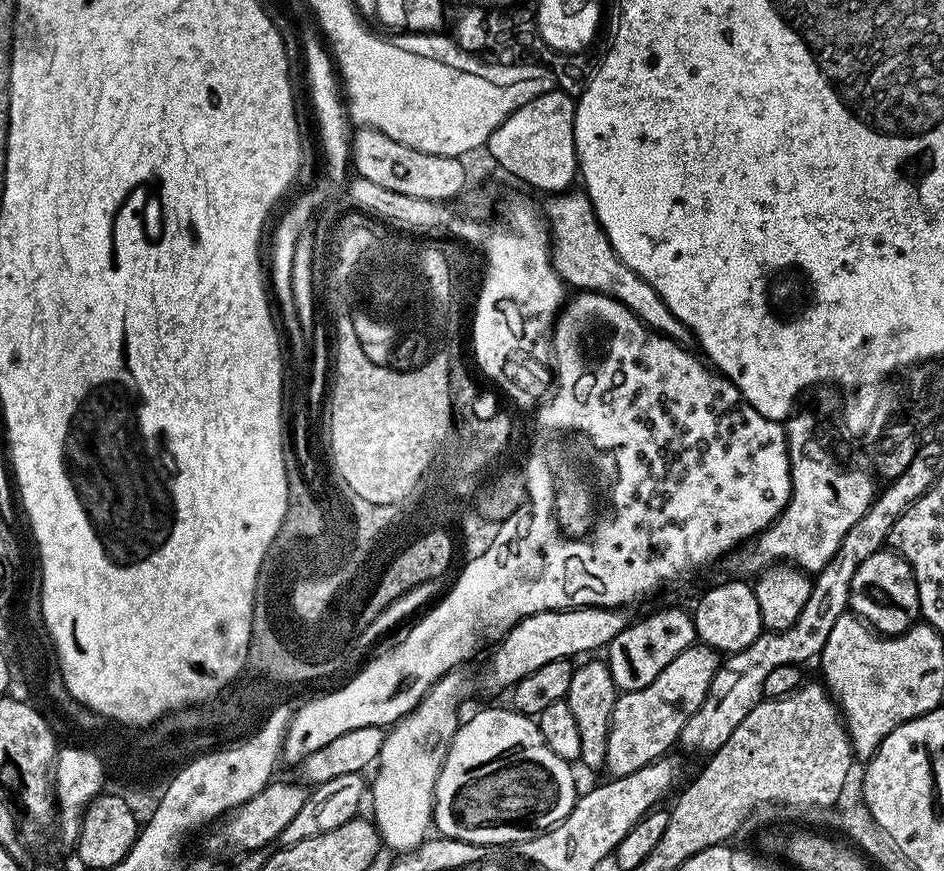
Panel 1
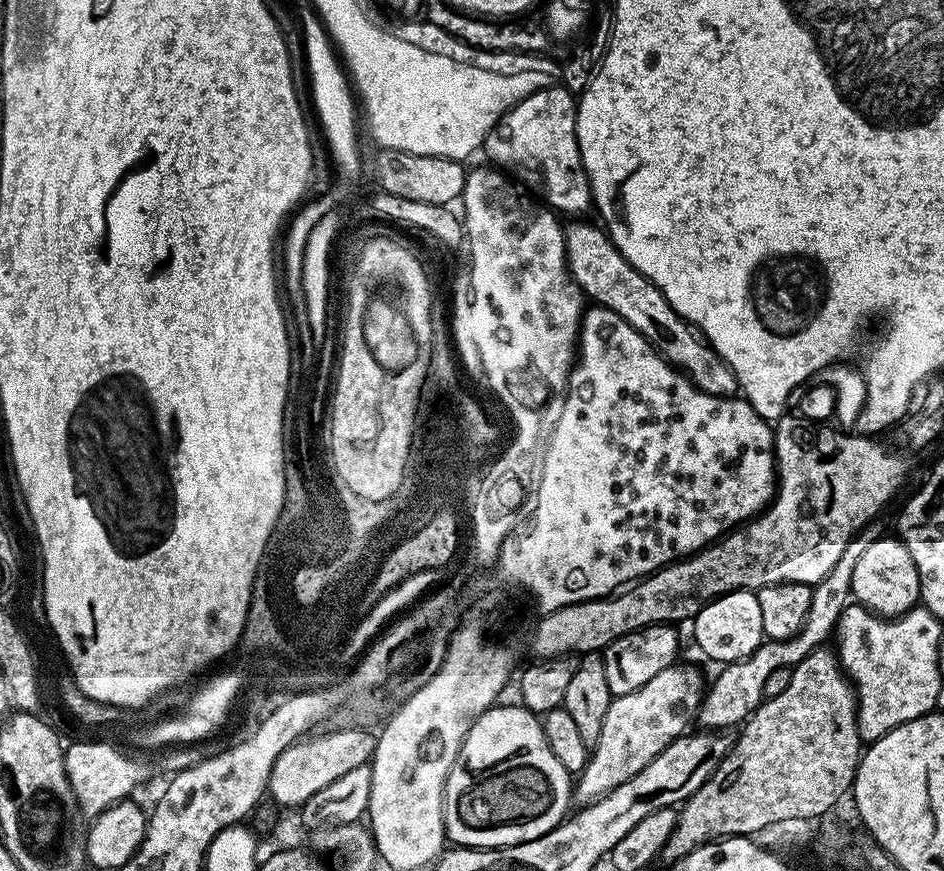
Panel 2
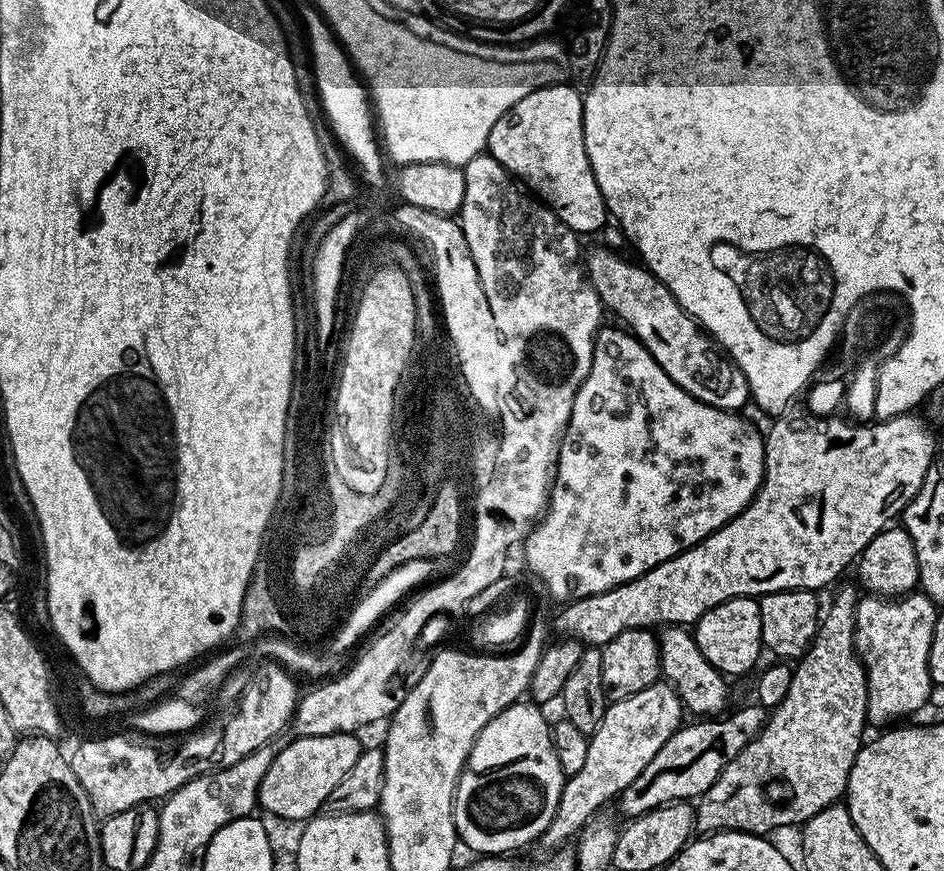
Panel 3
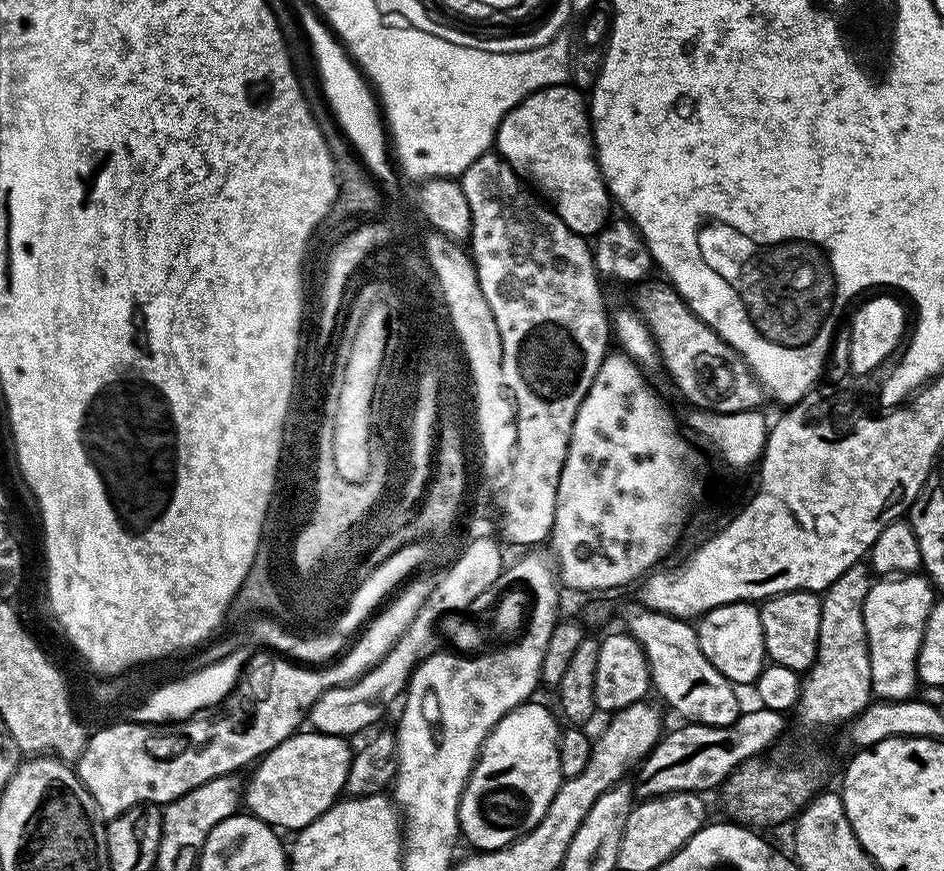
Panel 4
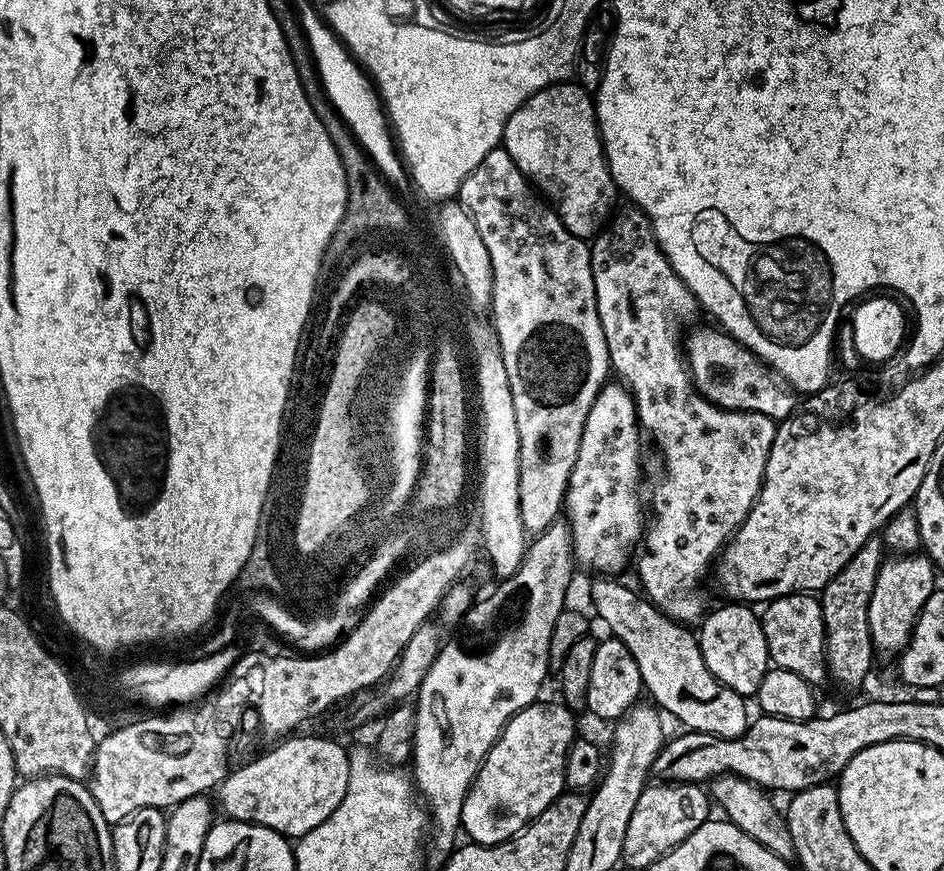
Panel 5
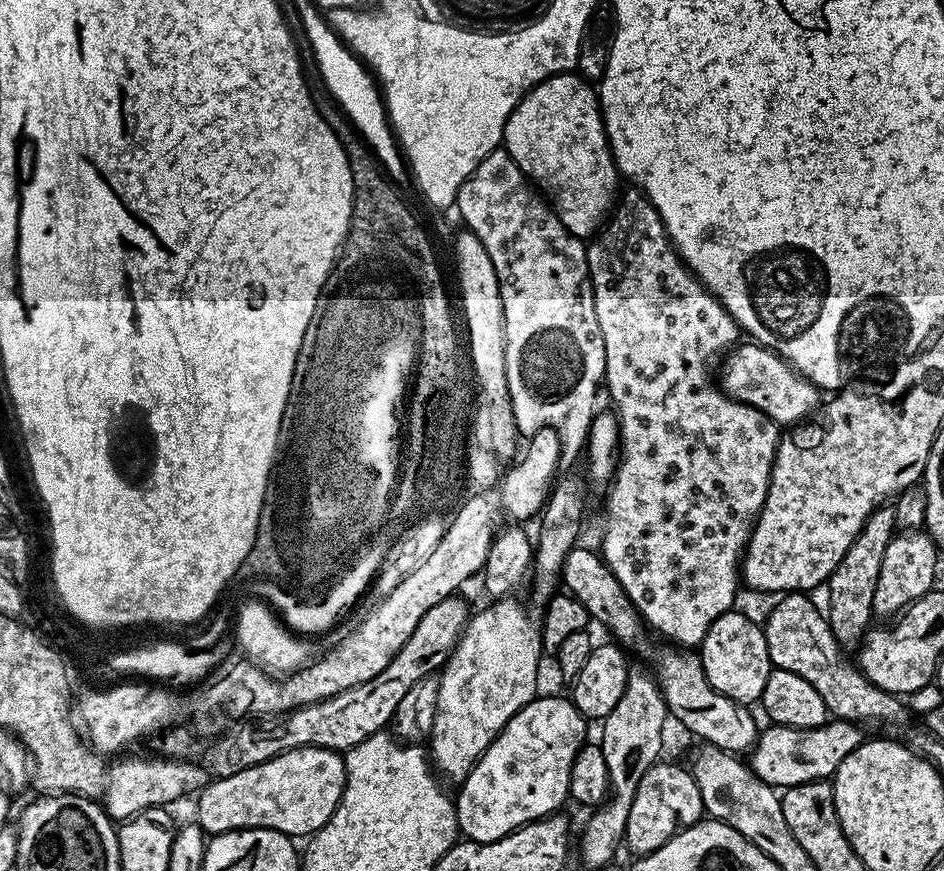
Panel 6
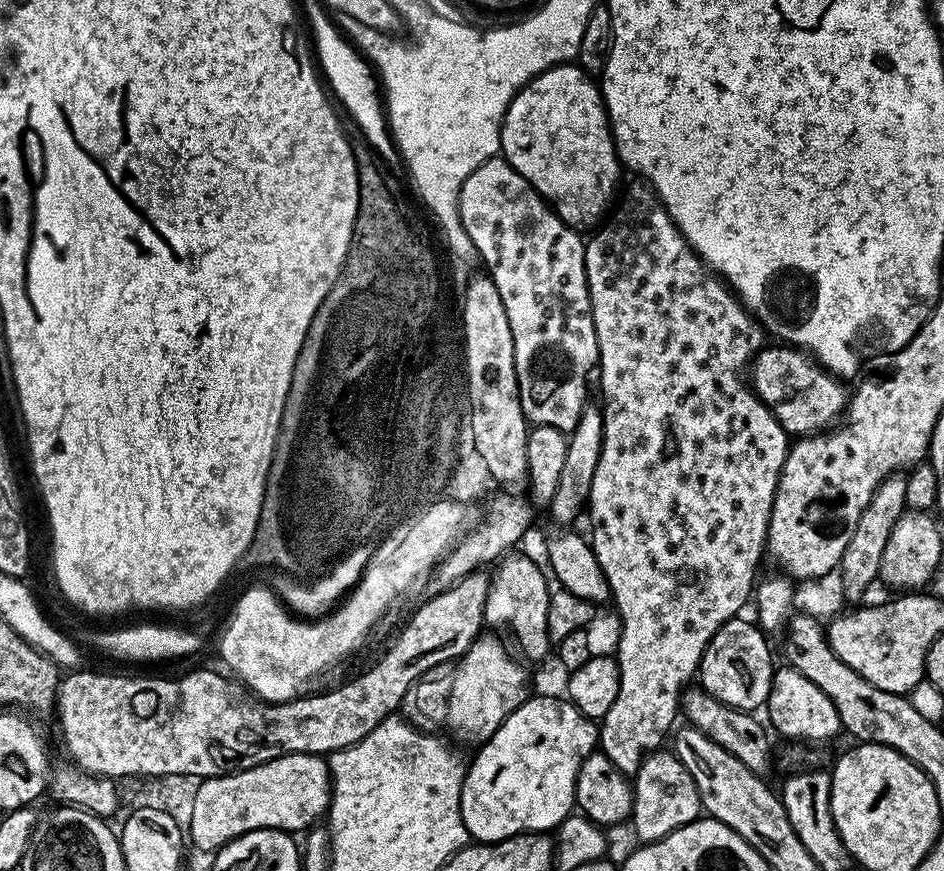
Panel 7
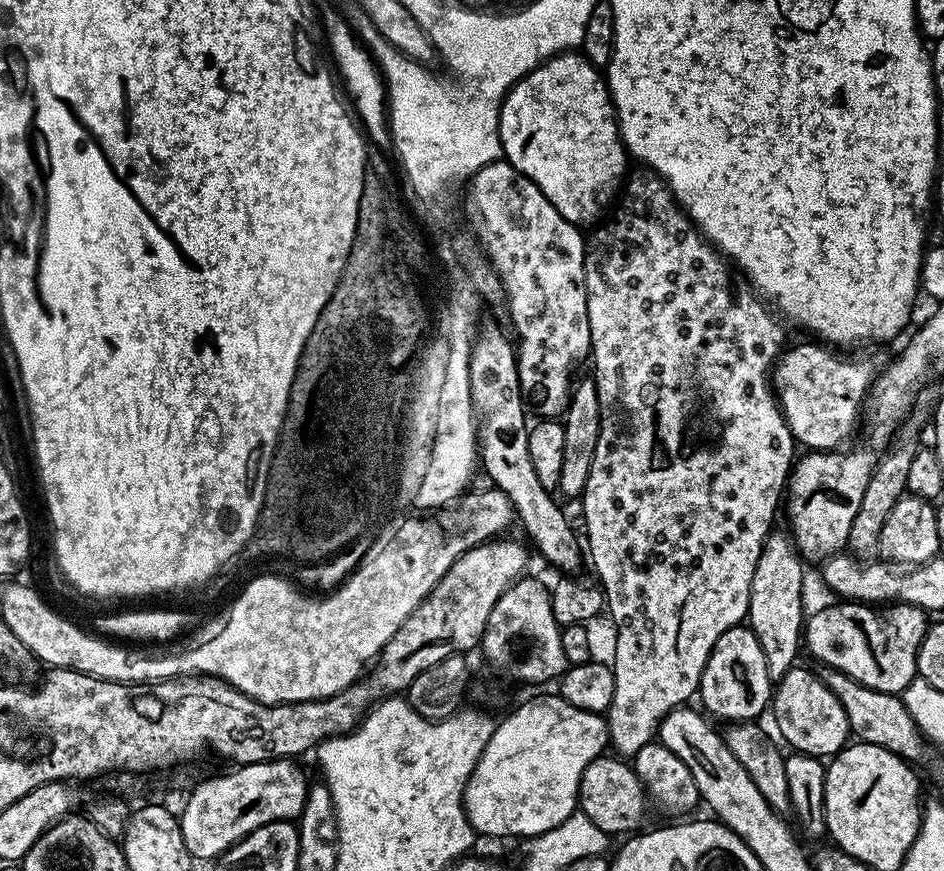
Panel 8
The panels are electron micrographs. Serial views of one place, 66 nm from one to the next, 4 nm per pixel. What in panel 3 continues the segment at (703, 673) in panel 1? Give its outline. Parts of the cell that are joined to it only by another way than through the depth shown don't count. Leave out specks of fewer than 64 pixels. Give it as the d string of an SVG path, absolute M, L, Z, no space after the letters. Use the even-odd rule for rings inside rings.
M657 682L646 686L646 690L638 690L638 694L630 694L625 700L611 701L605 707L602 722L591 732L586 746L586 762L578 774L567 777L564 782L564 789L558 798L558 810L554 810L554 818L550 818L550 826L544 831L542 844L548 847L548 850L556 850L569 843L568 839L579 837L581 828L601 811L600 808L607 800L615 801L621 792L646 770L650 758L670 742L670 738L682 727L682 721L685 719L686 709L684 703L678 698L678 694L672 689L671 684L667 682Z

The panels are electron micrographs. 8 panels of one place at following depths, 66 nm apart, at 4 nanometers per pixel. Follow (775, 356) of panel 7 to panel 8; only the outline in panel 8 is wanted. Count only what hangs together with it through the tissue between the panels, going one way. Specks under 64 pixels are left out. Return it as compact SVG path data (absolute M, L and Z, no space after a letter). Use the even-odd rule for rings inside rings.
M812 343L816 344L796 344L793 348L791 345L776 361L770 383L793 441L797 445L805 444L808 450L830 452L847 445L844 443L851 438L878 367L868 356L839 356L836 353L839 351L823 343Z

